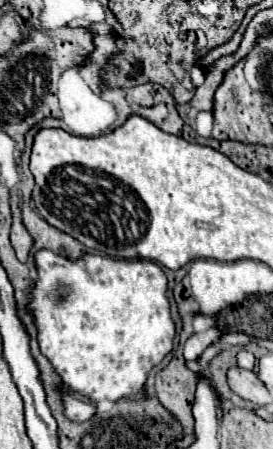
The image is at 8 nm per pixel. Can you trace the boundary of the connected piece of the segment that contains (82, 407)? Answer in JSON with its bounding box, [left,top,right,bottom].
[56,387,97,422]

